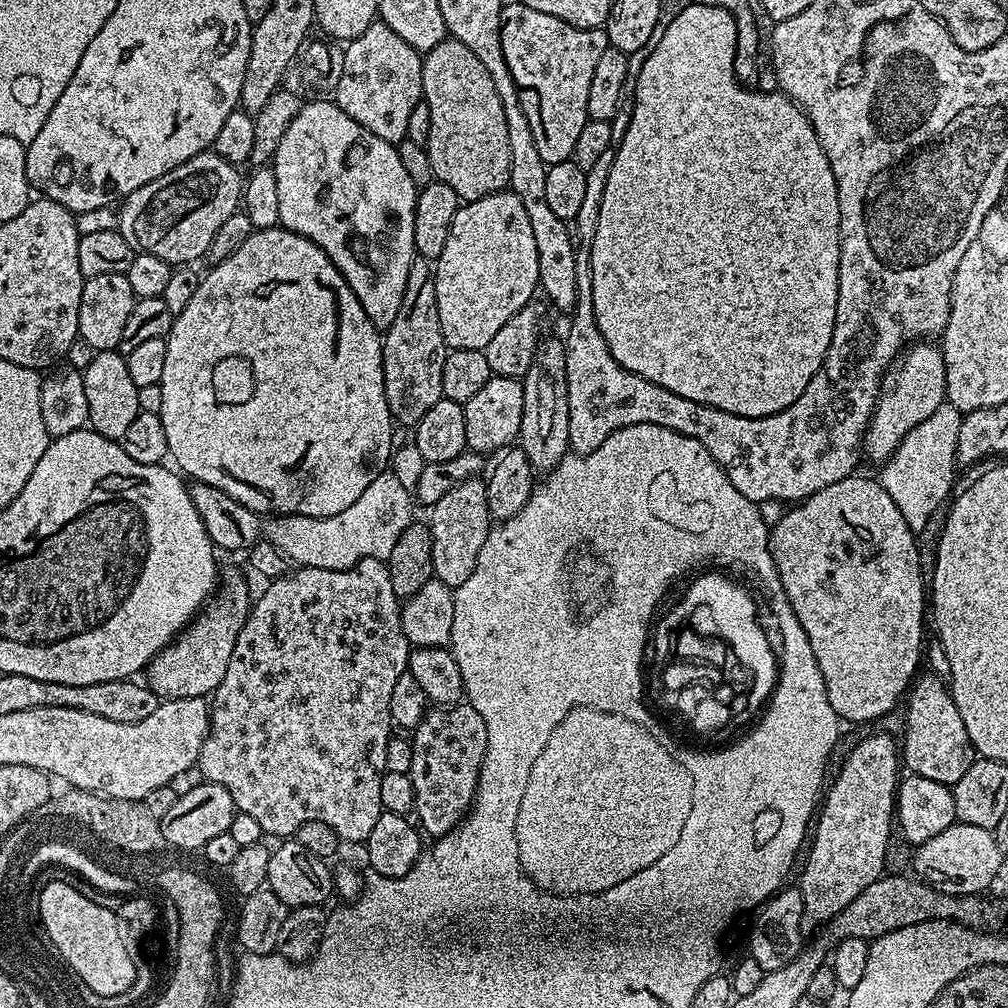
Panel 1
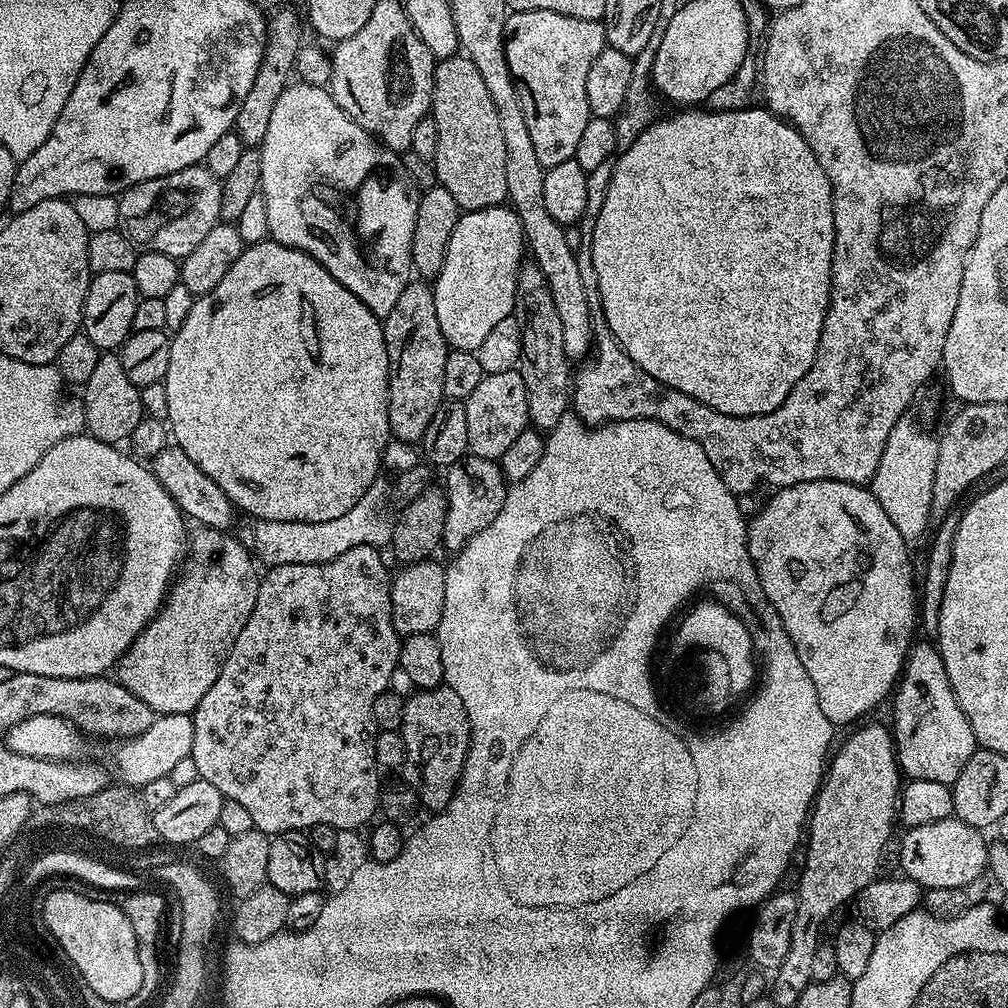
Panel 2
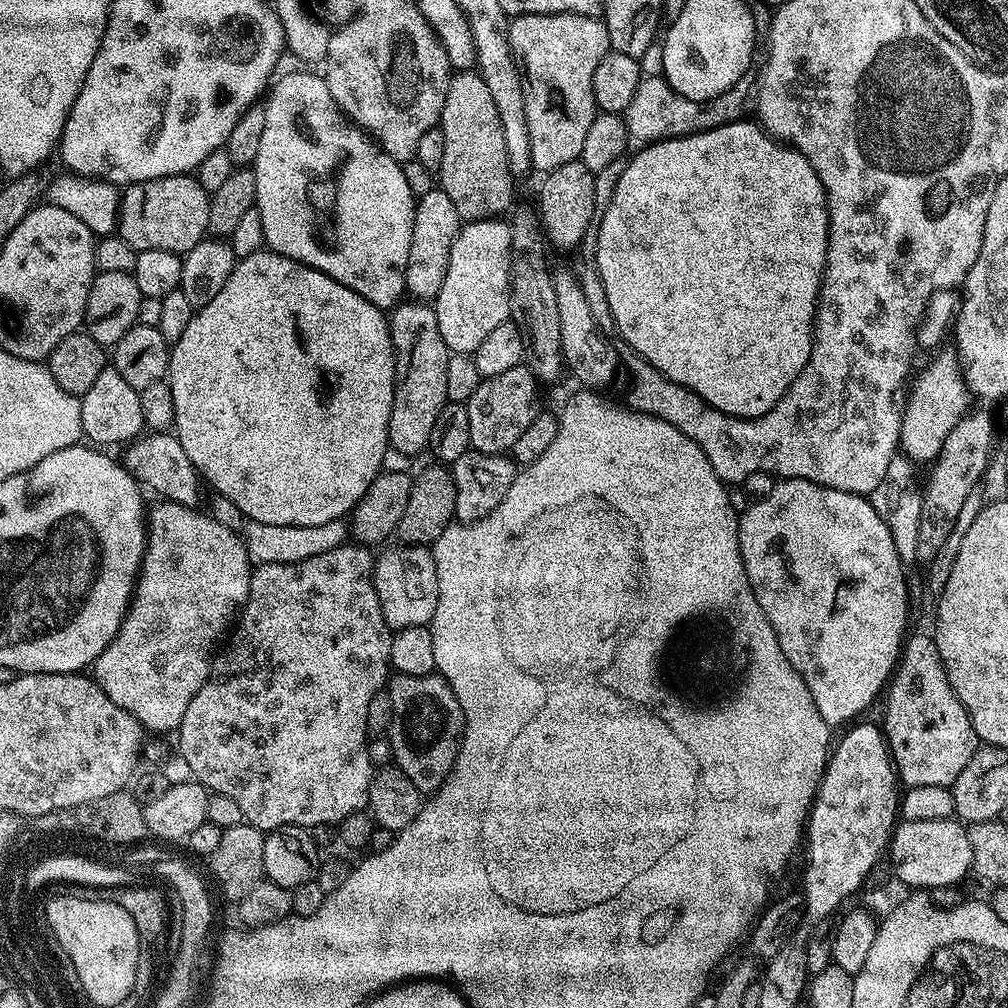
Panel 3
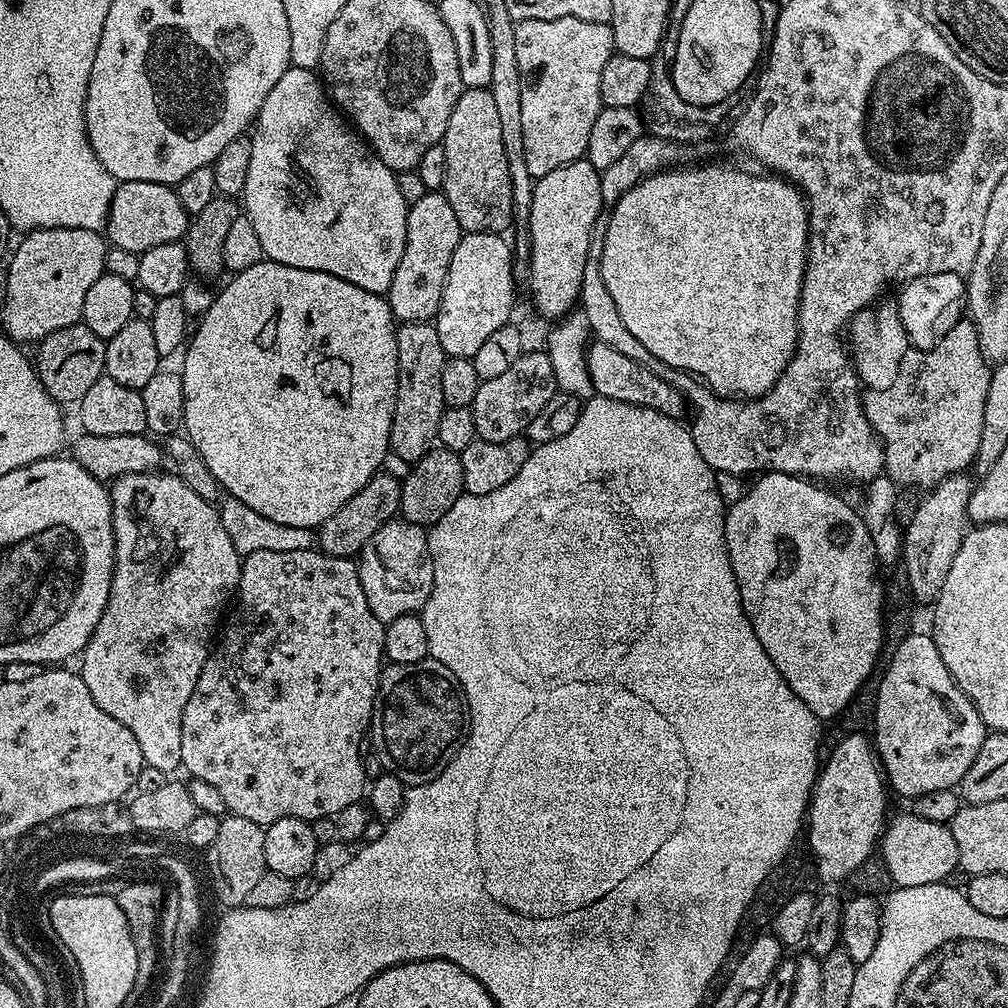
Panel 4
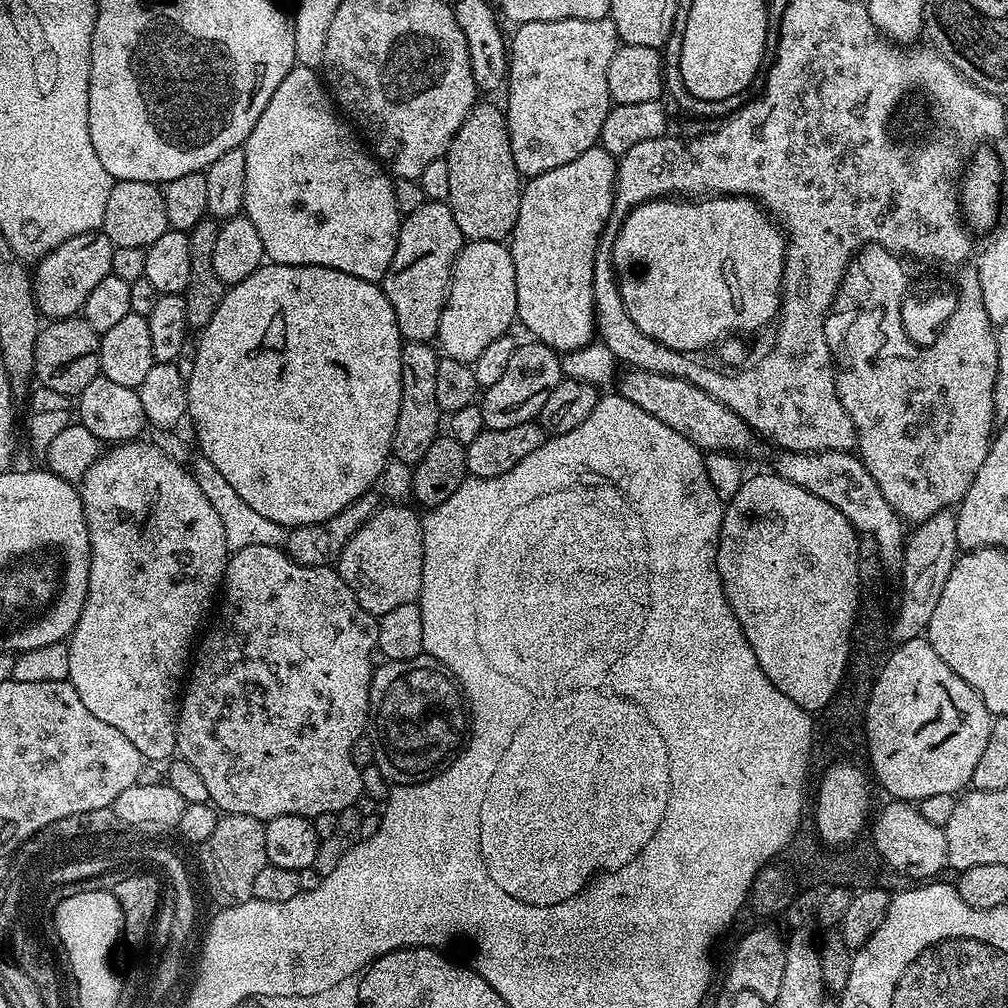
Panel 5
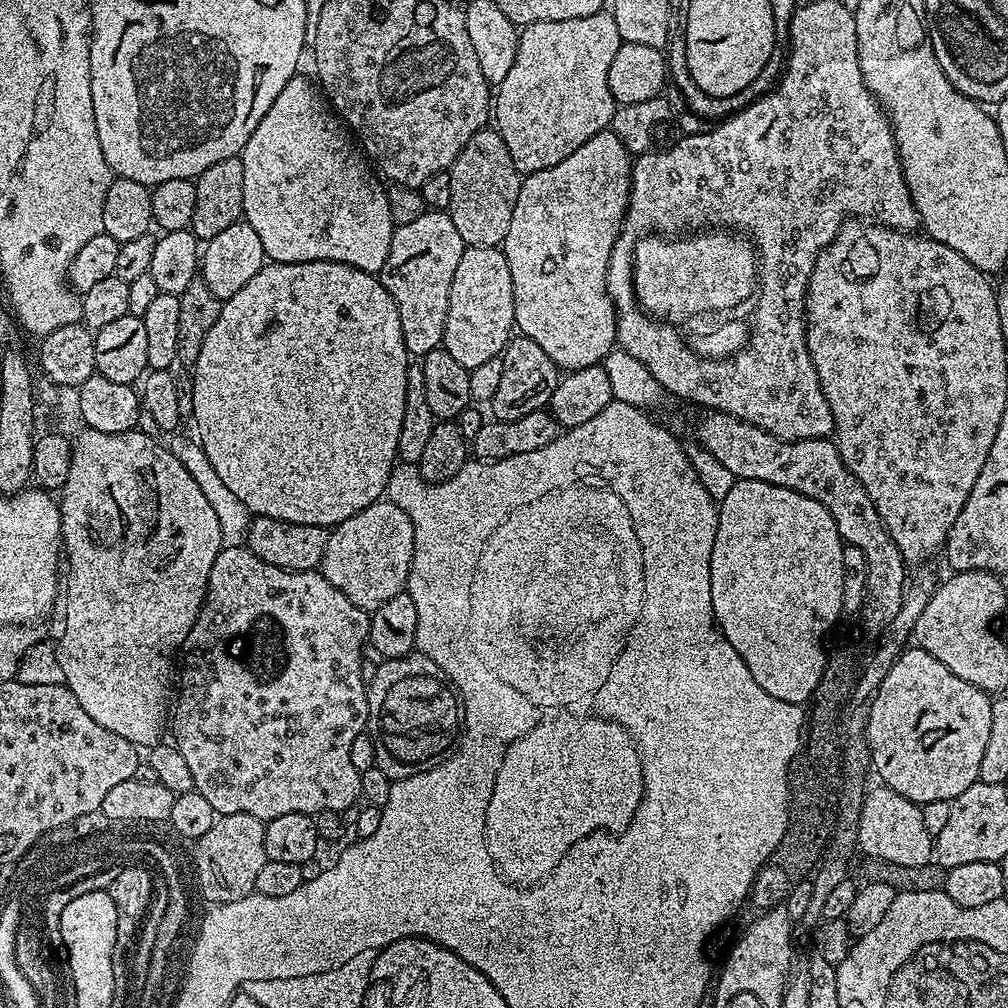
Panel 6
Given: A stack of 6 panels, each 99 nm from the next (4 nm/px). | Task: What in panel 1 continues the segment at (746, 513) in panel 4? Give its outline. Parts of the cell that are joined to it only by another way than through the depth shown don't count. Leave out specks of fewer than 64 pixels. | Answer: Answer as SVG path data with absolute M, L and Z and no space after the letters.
M853 474L842 478L842 482L834 482L834 486L826 486L826 490L818 490L818 494L793 503L789 507L792 509L777 524L771 525L768 538L774 566L778 570L782 586L786 590L786 598L790 602L798 622L802 622L802 630L806 630L806 638L810 638L810 650L814 650L818 670L822 670L822 682L826 682L826 696L830 698L830 706L834 706L836 715L840 717L841 721L853 720L852 724L856 726L875 722L874 720L879 716L886 715L899 700L901 703L902 697L909 691L910 685L917 675L916 667L921 667L922 645L926 640L926 633L924 634L926 580L919 568L917 533L912 532L910 526L906 524L901 511L880 484L879 479L872 477L871 480L868 476L860 475Z

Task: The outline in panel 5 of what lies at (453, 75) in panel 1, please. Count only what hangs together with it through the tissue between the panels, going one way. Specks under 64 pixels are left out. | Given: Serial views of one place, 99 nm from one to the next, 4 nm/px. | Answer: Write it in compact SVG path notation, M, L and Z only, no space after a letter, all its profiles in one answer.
M477 102L462 122L462 126L453 134L446 159L450 166L450 194L446 202L454 214L454 222L458 222L458 230L465 241L507 241L518 222L522 177L520 171L514 166L514 154L510 150L508 117L505 109L501 105L499 108L496 104Z

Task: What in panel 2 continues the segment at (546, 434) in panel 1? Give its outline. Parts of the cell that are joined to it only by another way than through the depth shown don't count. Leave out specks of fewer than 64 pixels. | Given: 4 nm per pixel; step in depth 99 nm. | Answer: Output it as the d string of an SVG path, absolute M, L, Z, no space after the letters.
M525 262L518 270L514 315L520 324L518 371L526 382L528 419L531 427L547 434L570 412L568 408L570 361L562 346L562 322L558 319L554 298L550 298L550 286L546 278L542 278L542 270L538 270L534 262Z

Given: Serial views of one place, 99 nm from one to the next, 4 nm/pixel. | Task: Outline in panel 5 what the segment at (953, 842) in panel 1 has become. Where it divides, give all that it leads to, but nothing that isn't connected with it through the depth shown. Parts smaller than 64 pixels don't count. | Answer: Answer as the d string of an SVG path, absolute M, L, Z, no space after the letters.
M893 799L876 816L876 825L872 828L871 843L876 855L887 867L898 870L904 876L911 876L913 881L924 882L929 878L939 877L940 871L948 863L944 829L926 822L919 807L911 803Z

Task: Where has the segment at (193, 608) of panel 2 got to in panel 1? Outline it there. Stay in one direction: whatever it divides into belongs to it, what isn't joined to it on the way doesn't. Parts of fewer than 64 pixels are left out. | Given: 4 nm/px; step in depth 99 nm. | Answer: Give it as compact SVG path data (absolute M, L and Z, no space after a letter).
M236 568L230 569L225 576L223 573L208 603L193 616L187 628L149 662L146 669L148 687L164 700L211 697L222 678L226 678L226 666L230 666L230 654L234 654L234 642L238 642L249 607L248 584L243 574Z

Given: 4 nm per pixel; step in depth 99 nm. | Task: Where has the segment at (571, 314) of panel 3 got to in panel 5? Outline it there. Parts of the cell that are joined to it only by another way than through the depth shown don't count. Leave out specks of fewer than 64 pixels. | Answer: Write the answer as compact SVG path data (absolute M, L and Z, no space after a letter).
M628 368L618 376L618 395L626 398L626 402L634 402L634 406L646 410L658 422L670 426L670 430L682 434L682 438L690 438L694 446L708 454L741 454L754 441L752 427L734 410L722 406L706 390L686 382L682 378L663 376L647 372L641 368Z

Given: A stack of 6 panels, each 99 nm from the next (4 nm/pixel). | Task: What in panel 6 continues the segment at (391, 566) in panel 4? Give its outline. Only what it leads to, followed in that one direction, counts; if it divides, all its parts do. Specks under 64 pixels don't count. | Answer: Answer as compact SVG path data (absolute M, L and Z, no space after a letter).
M386 498L375 500L366 510L358 510L346 522L335 525L329 531L326 542L326 554L322 554L322 562L319 572L330 582L330 586L338 586L354 606L372 613L375 608L382 606L382 602L390 602L398 593L408 587L408 575L410 574L410 562L414 558L414 526L410 518L406 518L406 510L398 510L394 502Z

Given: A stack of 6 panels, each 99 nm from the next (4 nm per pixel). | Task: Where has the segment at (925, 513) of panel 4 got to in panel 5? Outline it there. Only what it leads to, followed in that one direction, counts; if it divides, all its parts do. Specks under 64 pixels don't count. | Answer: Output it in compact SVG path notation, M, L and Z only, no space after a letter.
M951 511L934 514L934 518L919 521L911 529L904 545L904 564L900 567L900 609L894 612L890 624L890 640L893 645L924 636L930 626L930 618L938 606L938 597L950 570L956 564L956 517Z

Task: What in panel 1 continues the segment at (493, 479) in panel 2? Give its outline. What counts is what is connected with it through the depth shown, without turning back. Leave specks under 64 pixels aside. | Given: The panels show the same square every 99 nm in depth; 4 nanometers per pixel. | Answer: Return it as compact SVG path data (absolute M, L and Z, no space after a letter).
M469 478L461 484L455 484L450 491L442 494L438 502L431 505L432 521L432 574L437 580L441 580L450 589L455 590L470 578L474 566L478 562L478 554L486 542L490 531L490 517L488 515L488 485L483 479Z

